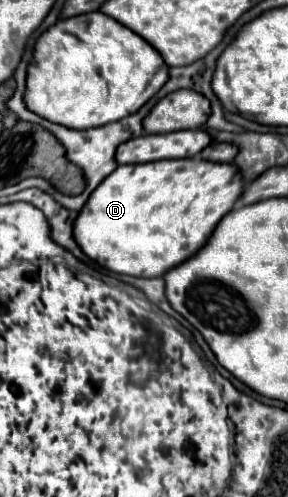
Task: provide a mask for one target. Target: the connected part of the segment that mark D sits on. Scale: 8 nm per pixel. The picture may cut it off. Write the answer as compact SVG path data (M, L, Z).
M198 157L166 159L146 165L118 165L86 199L74 219L74 241L100 267L130 277L160 277L170 267L190 259L210 237L218 221L242 193L238 169L230 163L212 163Z

